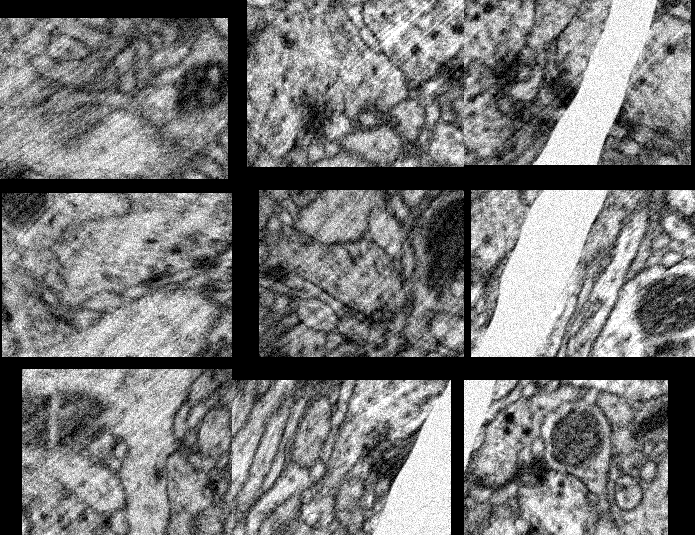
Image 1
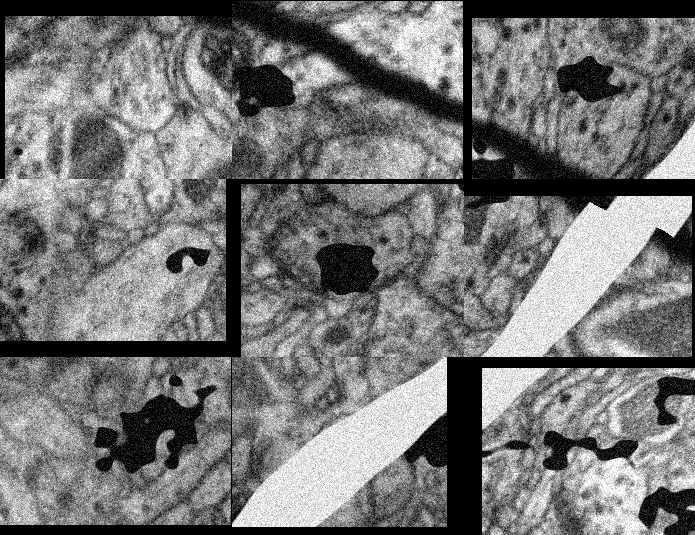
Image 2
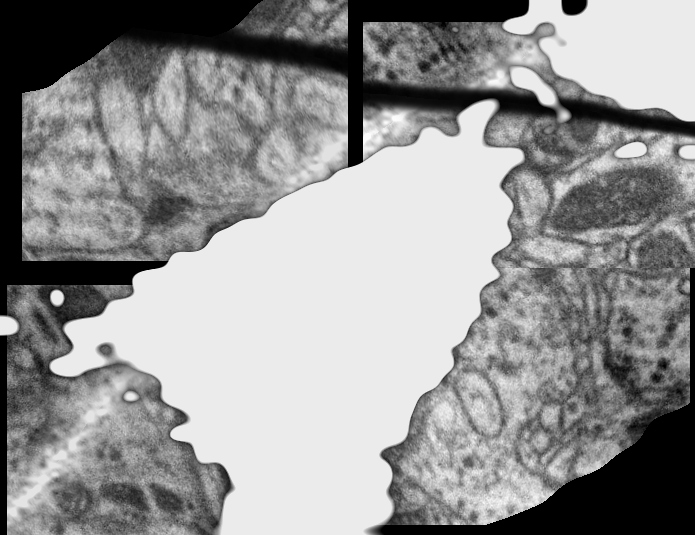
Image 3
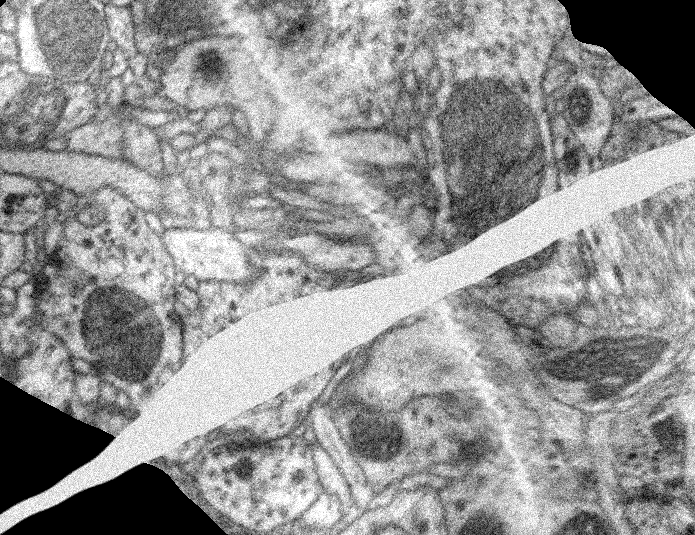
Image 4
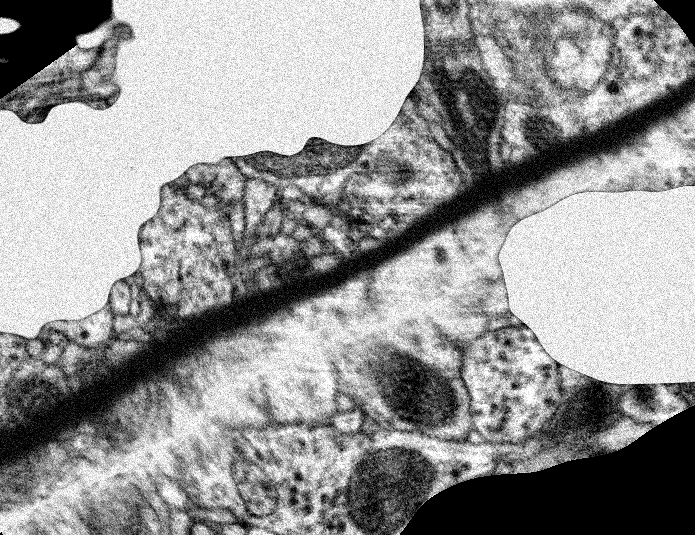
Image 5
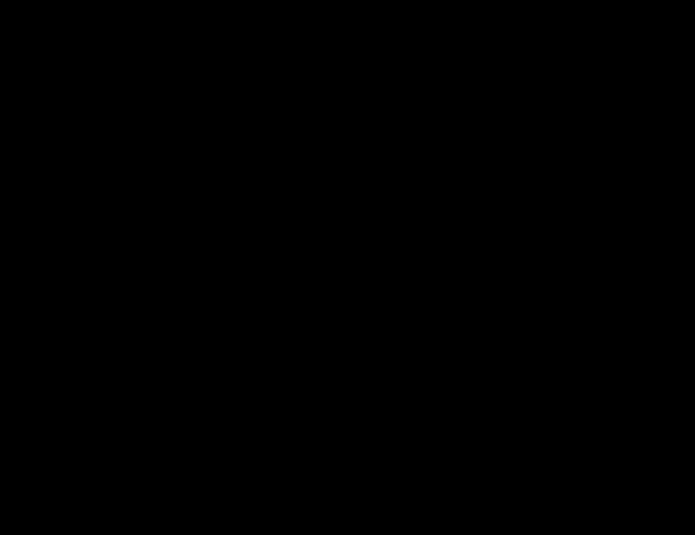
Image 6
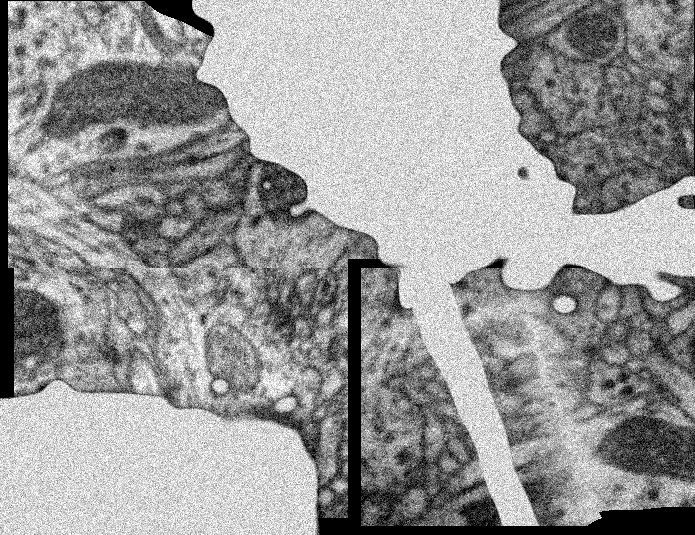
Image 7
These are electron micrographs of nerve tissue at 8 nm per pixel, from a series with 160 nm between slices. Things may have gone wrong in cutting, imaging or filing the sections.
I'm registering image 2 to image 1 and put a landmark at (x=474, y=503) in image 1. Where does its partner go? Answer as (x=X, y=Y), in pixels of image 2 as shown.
(x=519, y=497)

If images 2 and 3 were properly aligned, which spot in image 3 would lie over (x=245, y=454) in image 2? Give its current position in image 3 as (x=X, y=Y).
(x=400, y=462)

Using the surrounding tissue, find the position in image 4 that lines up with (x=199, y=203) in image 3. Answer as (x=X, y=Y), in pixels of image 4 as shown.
(x=362, y=481)

